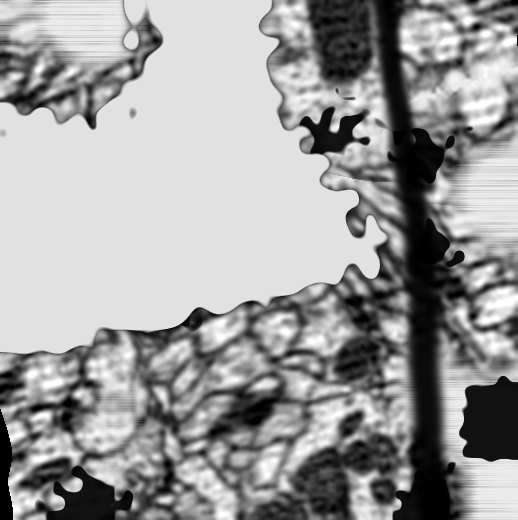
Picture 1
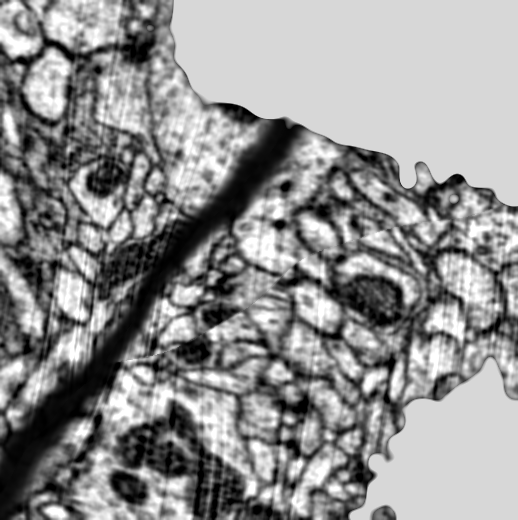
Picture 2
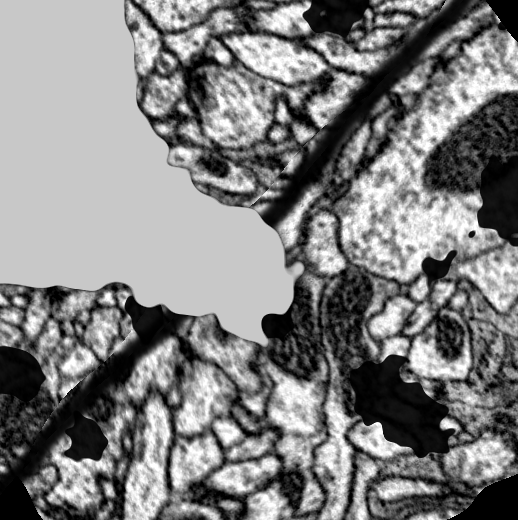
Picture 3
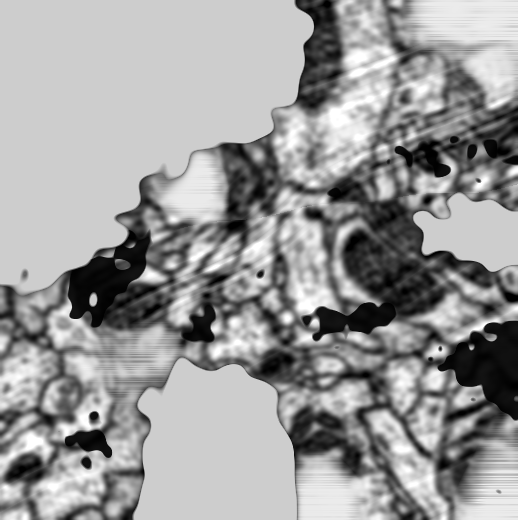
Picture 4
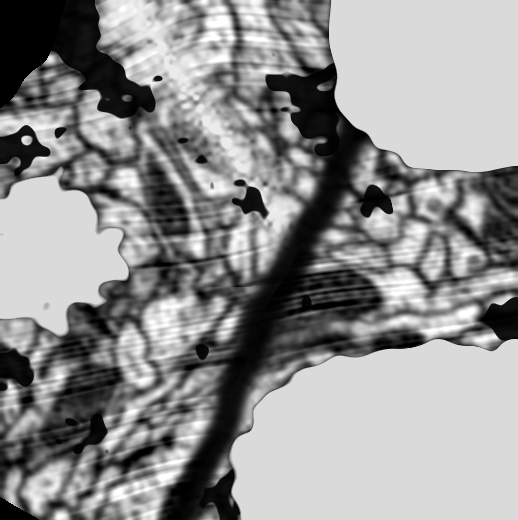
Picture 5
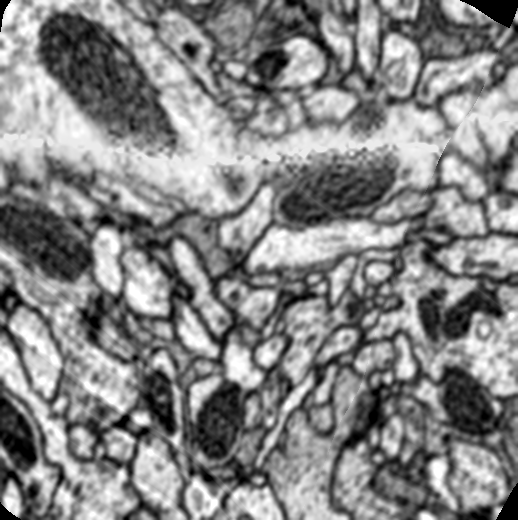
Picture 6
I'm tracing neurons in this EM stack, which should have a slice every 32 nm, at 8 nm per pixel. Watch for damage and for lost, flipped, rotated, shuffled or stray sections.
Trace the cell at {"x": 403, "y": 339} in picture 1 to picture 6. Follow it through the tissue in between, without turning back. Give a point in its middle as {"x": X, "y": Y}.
{"x": 340, "y": 277}

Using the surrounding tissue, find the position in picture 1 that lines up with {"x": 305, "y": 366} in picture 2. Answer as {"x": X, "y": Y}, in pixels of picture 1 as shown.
{"x": 236, "y": 377}

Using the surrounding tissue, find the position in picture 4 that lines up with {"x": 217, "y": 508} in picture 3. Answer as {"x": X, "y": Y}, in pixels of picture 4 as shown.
{"x": 470, "y": 431}

